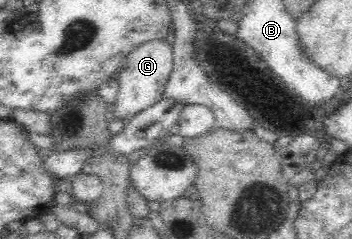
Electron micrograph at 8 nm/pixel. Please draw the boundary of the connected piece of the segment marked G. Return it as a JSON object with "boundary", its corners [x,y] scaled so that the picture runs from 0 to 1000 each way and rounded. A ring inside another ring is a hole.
{"boundary":[[[469,155],[432,159],[384,188],[381,205],[349,243],[347,280],[338,289],[338,381],[332,431],[315,452],[315,490],[364,506],[412,448],[460,418],[460,381],[491,280],[491,230],[491,192]]]}

